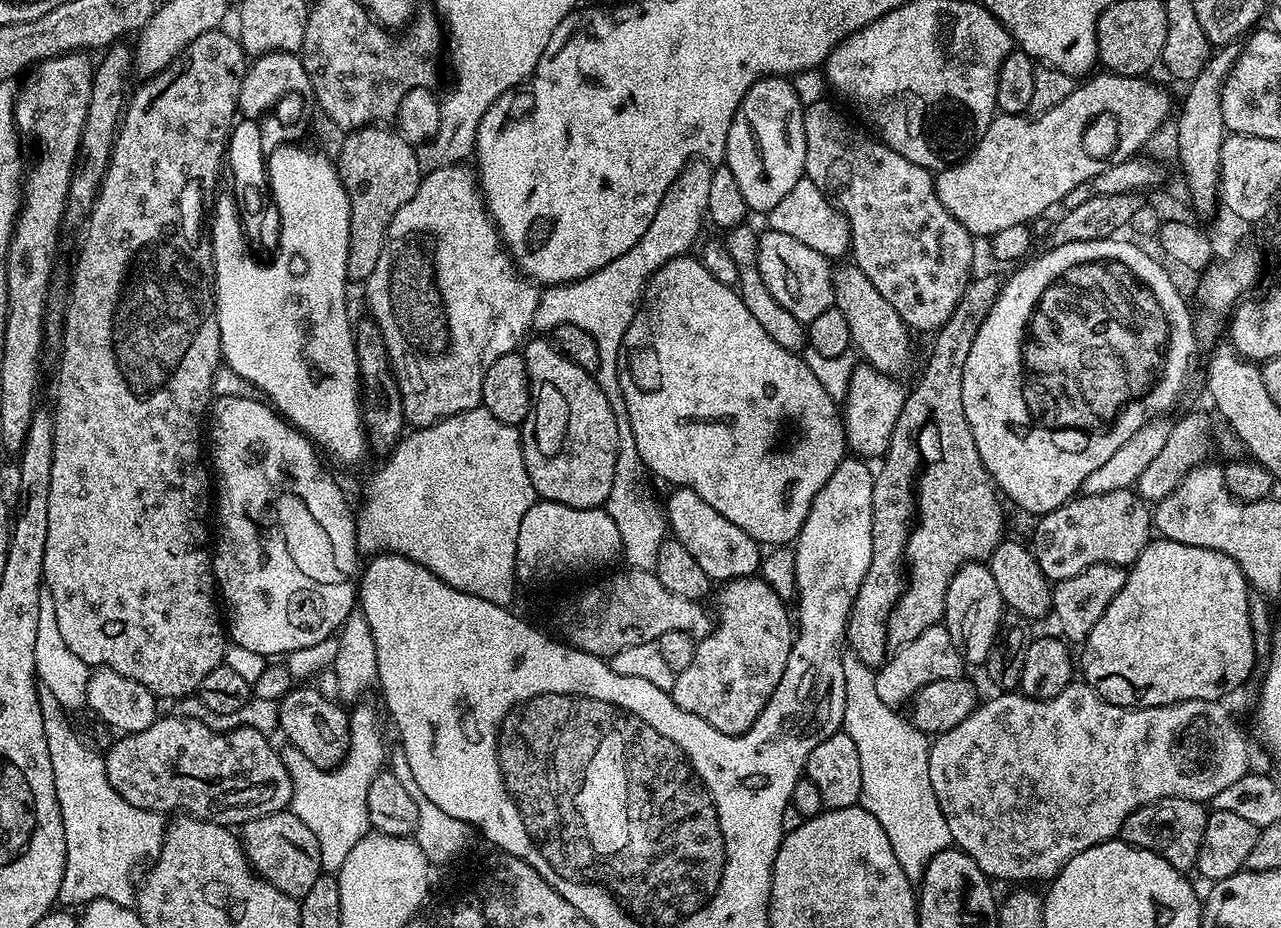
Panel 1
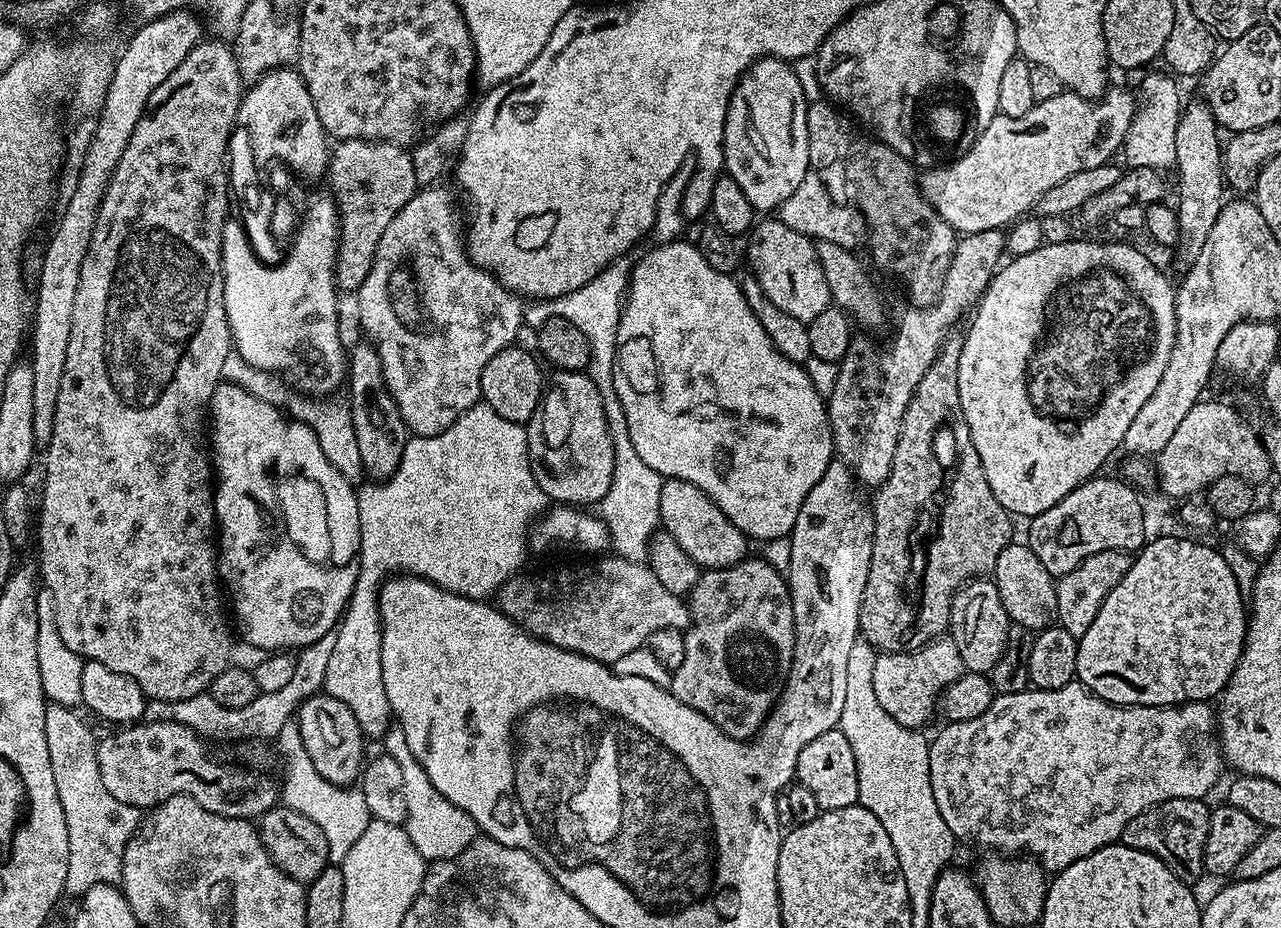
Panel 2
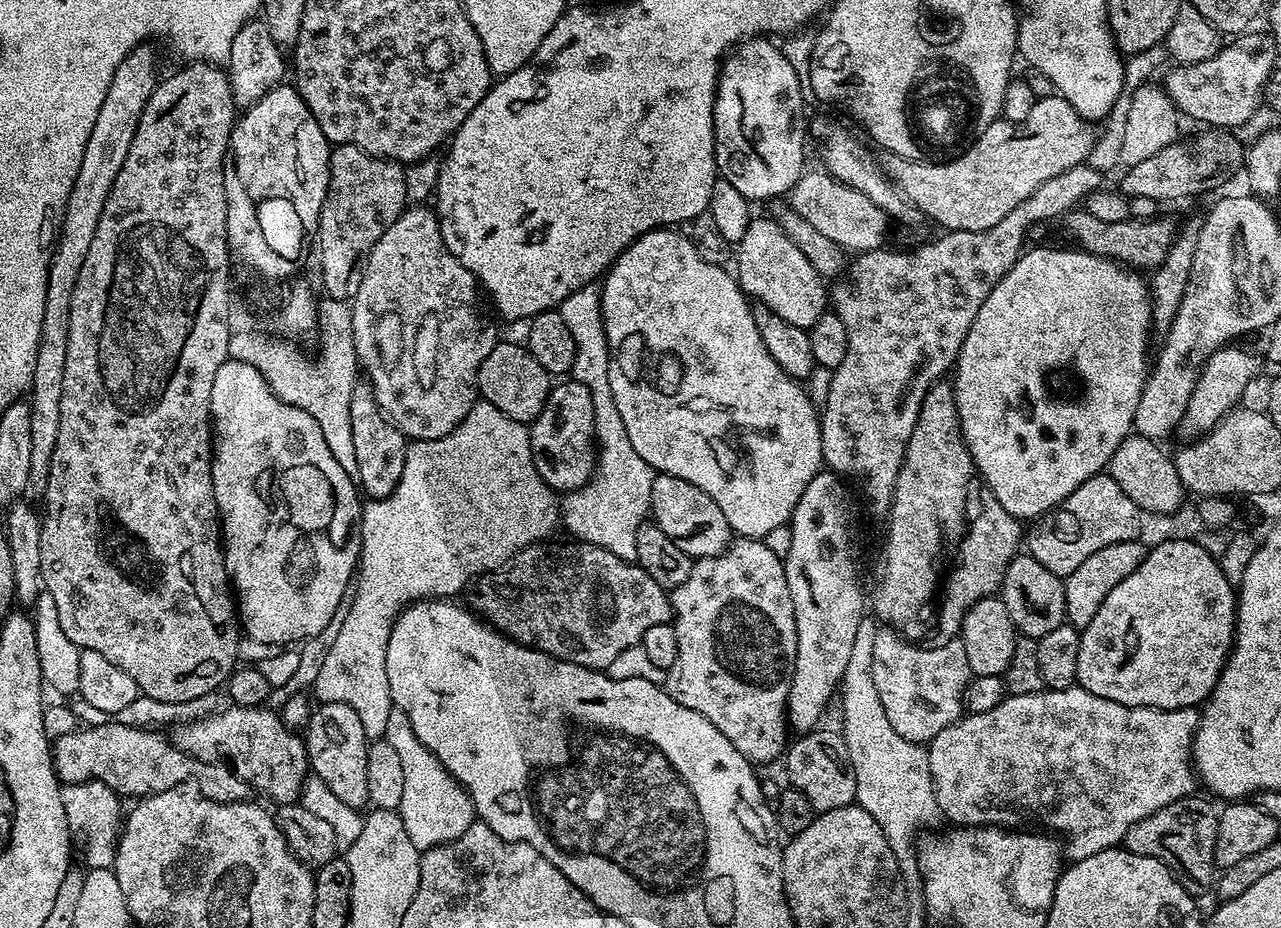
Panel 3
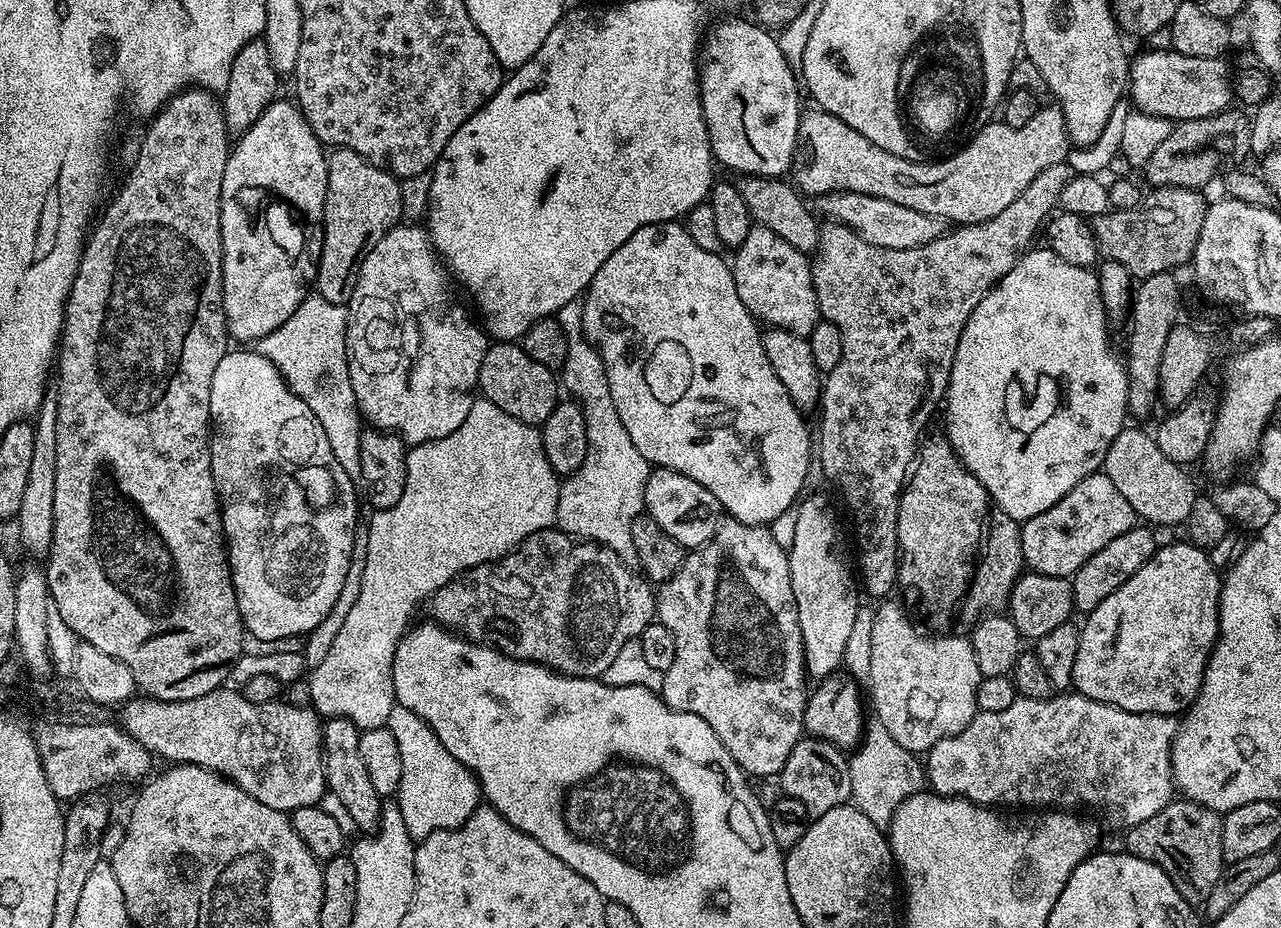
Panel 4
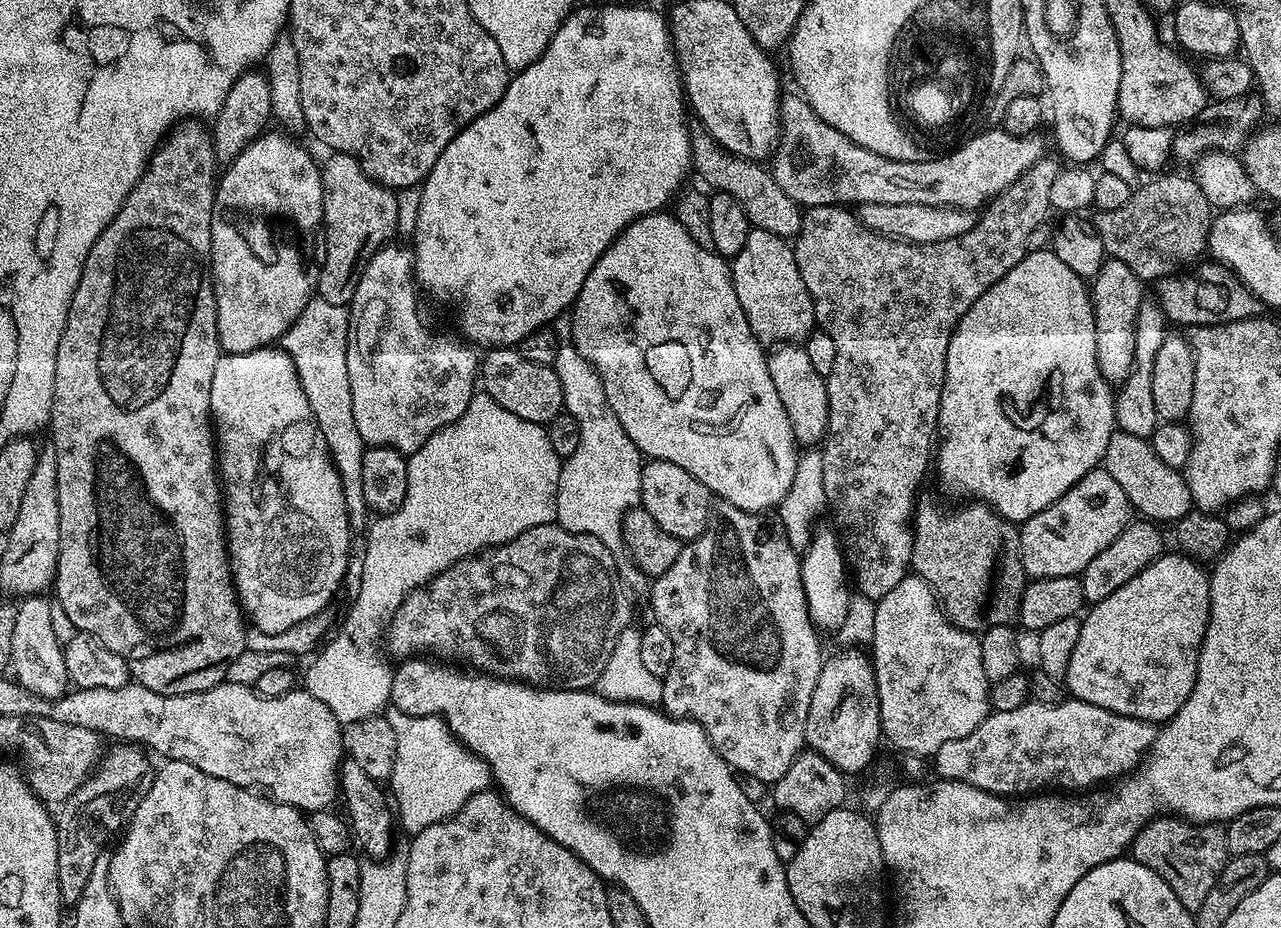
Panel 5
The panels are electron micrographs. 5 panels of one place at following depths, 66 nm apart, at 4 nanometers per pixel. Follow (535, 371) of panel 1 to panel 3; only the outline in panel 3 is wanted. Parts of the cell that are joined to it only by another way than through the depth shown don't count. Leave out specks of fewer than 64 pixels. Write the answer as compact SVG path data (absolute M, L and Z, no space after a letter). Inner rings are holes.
M568 378L557 383L546 398L546 406L542 406L542 414L530 425L530 450L534 458L534 466L552 491L557 494L567 494L584 487L593 477L597 466L597 440L594 428L594 403L590 390L574 379Z

